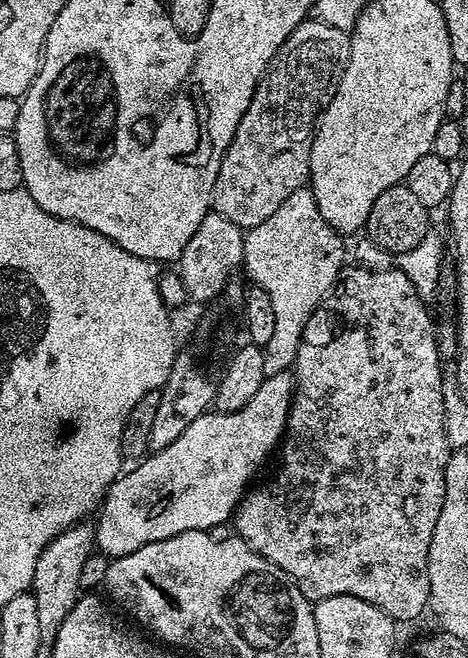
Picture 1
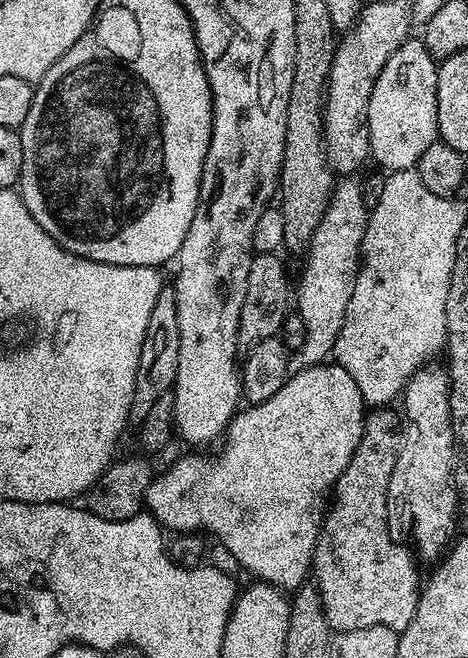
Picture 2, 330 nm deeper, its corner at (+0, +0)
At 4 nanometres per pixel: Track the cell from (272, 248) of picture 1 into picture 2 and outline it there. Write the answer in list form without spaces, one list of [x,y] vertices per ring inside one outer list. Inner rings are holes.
[[[344,178],[344,180],[335,185],[332,190],[332,197],[328,203],[328,209],[322,214],[322,222],[318,222],[318,230],[314,230],[312,235],[312,240],[308,243],[306,249],[306,257],[308,256],[308,261],[304,264],[304,281],[300,284],[300,289],[295,289],[294,292],[294,308],[295,311],[300,313],[302,322],[306,322],[306,342],[302,342],[300,349],[293,351],[288,357],[288,371],[289,373],[301,372],[304,368],[309,368],[315,364],[323,364],[333,355],[334,349],[336,347],[336,339],[338,334],[342,330],[342,322],[346,318],[346,306],[350,306],[350,294],[354,294],[354,282],[356,281],[356,275],[360,269],[360,247],[362,246],[362,238],[366,234],[366,226],[368,225],[368,213],[369,208],[362,202],[362,190],[360,189],[361,181],[356,178]]]

